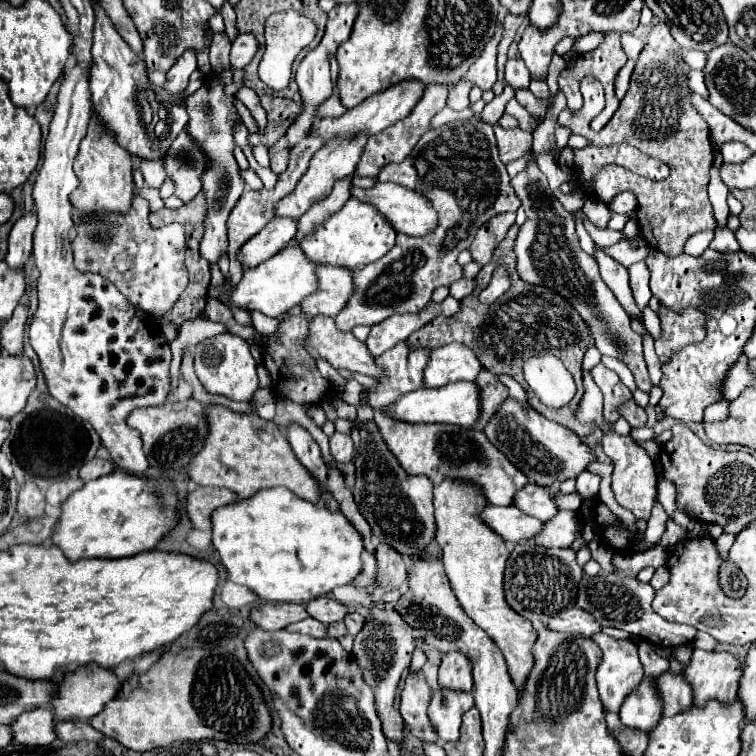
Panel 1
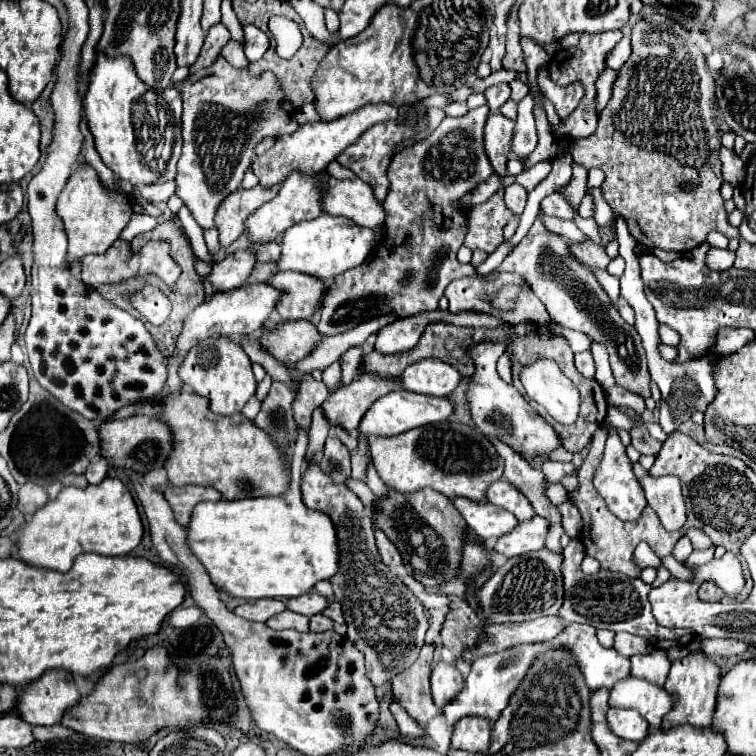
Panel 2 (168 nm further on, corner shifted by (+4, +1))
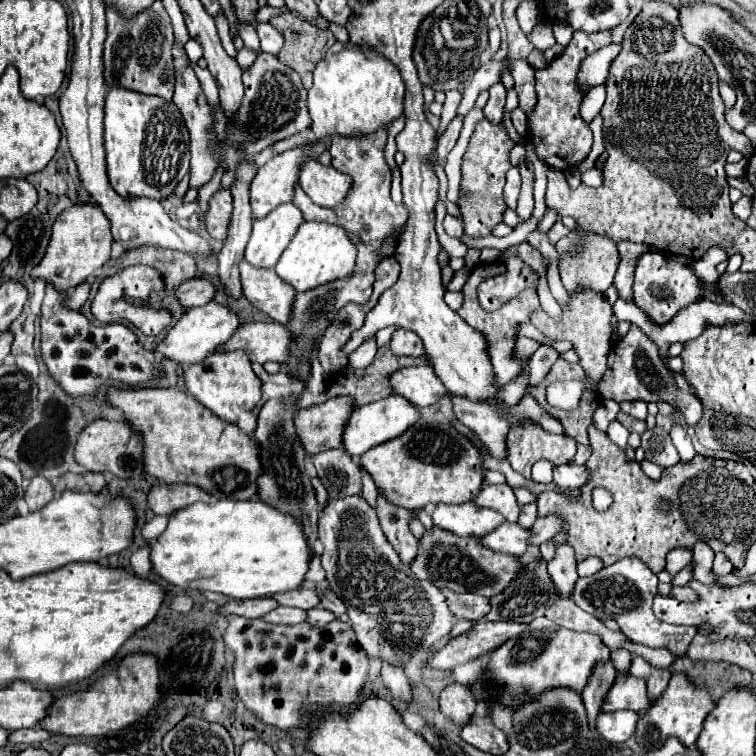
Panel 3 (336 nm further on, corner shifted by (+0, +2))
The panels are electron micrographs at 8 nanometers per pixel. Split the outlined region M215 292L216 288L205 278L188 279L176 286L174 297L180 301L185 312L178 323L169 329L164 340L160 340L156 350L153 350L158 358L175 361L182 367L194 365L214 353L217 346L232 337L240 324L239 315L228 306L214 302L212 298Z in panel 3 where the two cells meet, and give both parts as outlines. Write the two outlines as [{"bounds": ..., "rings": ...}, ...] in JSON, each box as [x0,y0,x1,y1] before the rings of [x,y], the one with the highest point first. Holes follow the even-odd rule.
[{"bounds":[174,278,216,310],"rings":[[[193,278],[176,286],[174,297],[180,301],[184,310],[200,307],[213,301],[216,288],[205,278]]]},{"bounds":[153,301,239,367],"rings":[[[209,301],[200,307],[185,310],[178,323],[169,329],[166,337],[160,340],[153,353],[163,360],[175,361],[182,367],[200,363],[208,355],[214,353],[217,346],[228,341],[238,329],[239,324],[239,315],[231,311],[228,306]]]}]

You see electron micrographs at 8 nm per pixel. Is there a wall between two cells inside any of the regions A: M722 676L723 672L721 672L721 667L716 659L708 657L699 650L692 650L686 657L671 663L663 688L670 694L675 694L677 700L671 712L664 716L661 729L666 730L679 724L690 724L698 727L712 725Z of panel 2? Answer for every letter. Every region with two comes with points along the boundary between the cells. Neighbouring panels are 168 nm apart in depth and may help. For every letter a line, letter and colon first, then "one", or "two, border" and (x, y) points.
A: one

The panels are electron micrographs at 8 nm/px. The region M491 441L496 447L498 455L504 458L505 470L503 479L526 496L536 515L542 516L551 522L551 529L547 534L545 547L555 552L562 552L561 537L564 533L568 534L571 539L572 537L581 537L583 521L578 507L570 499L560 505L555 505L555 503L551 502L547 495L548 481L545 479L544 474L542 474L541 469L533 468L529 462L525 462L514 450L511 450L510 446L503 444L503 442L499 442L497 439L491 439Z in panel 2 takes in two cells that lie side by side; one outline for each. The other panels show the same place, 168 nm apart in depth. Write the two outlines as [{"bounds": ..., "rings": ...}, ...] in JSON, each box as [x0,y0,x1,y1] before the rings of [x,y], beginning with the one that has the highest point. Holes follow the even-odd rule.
[{"bounds":[491,439,564,552],"rings":[[[491,439],[491,441],[496,447],[498,455],[504,458],[503,479],[526,496],[536,515],[551,522],[545,547],[555,552],[562,552],[561,537],[564,534],[562,517],[558,505],[551,502],[547,495],[548,481],[541,469],[533,468],[529,462],[525,462],[514,450],[511,450],[510,446],[503,442],[499,442],[497,439]]]},{"bounds":[558,499,583,539],"rings":[[[570,499],[563,504],[558,505],[560,515],[562,517],[564,533],[572,539],[572,537],[581,537],[583,521],[576,504]]]}]

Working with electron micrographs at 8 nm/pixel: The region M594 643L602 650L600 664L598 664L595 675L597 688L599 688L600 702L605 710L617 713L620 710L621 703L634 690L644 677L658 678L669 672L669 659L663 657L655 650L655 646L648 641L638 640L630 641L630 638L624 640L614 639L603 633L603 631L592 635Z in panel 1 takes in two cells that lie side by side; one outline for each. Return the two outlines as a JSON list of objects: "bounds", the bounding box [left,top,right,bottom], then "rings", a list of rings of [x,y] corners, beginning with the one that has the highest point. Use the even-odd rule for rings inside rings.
[{"bounds":[589,631,645,714],"rings":[[[603,631],[592,635],[589,639],[598,644],[598,647],[602,650],[600,664],[598,664],[595,675],[600,702],[602,702],[605,710],[618,714],[621,703],[638,687],[645,677],[645,670],[642,668],[642,662],[637,651],[637,644],[630,641],[630,638],[624,640],[614,639]]]},{"bounds":[636,640,669,678],"rings":[[[638,640],[636,644],[639,658],[642,662],[642,668],[645,670],[645,677],[658,678],[666,672],[669,672],[669,659],[661,656],[655,650],[655,646],[645,640]]]}]

